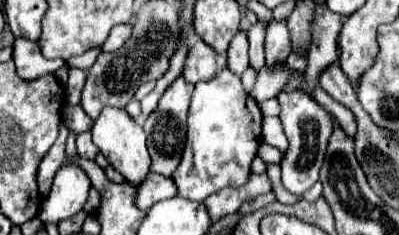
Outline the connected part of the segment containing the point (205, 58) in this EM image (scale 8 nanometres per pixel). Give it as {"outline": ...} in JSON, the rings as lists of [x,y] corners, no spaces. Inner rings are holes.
{"outline":[[[197,41],[193,47],[189,47],[183,77],[189,83],[207,81],[209,77],[213,77],[213,73],[219,73],[219,69],[225,65],[227,65],[225,55],[219,55],[207,43]]]}

